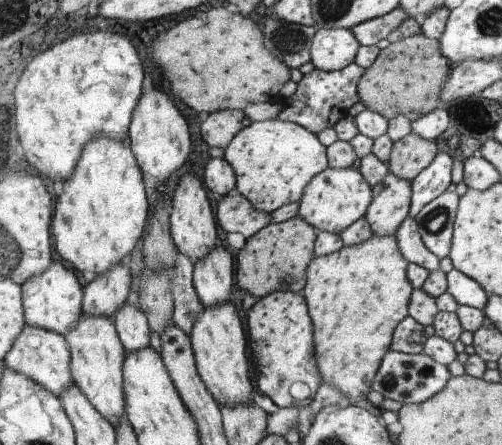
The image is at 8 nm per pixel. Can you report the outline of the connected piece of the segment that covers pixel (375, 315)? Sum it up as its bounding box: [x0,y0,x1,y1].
[301,236,414,405]

